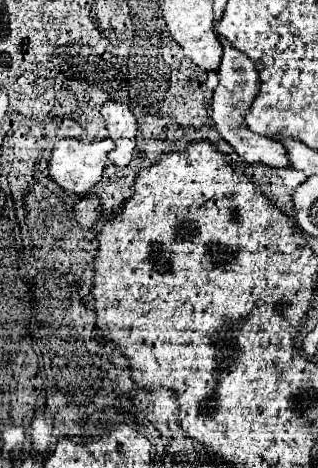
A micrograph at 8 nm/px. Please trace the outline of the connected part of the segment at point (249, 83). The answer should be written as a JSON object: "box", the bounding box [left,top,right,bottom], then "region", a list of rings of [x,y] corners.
{"box":[212,34,288,168],"region":[[[218,34],[222,46],[224,46],[224,54],[222,54],[222,64],[218,68],[218,86],[214,90],[212,96],[212,118],[216,124],[218,134],[246,160],[246,162],[262,162],[266,166],[272,168],[288,168],[288,154],[284,150],[284,146],[272,138],[254,134],[248,126],[246,126],[246,110],[248,106],[254,102],[256,94],[258,94],[258,72],[254,68],[254,64],[250,62],[250,58],[246,58],[246,54],[242,54],[240,50],[236,50],[234,46],[230,46],[230,42],[226,42],[226,38],[222,38]]]}

